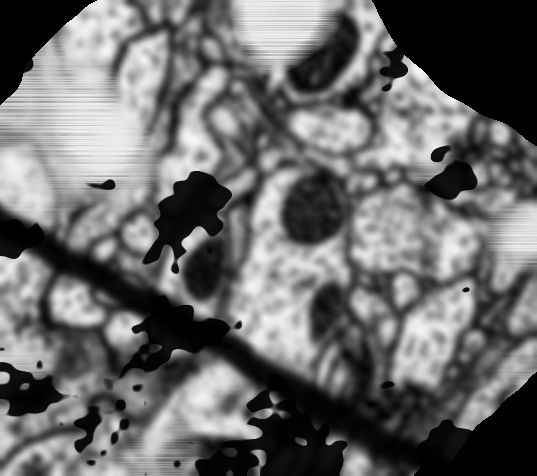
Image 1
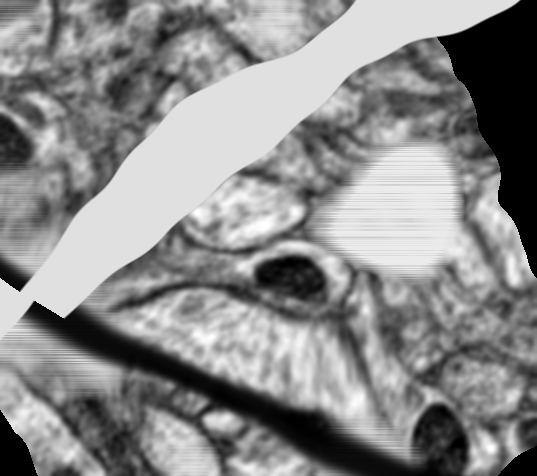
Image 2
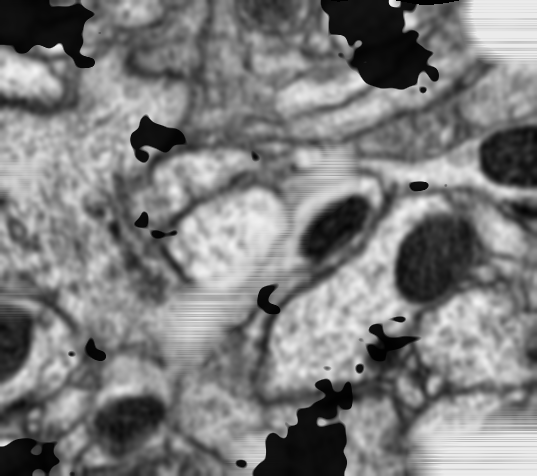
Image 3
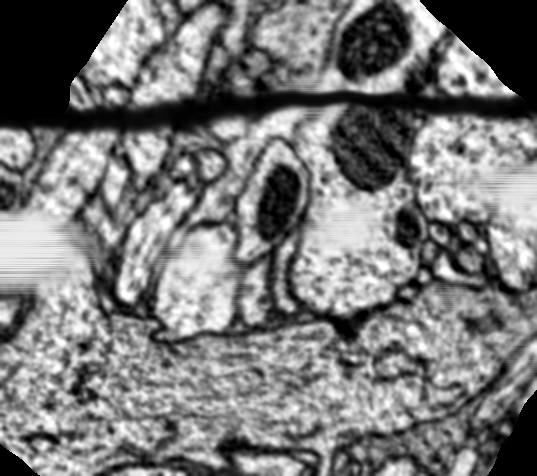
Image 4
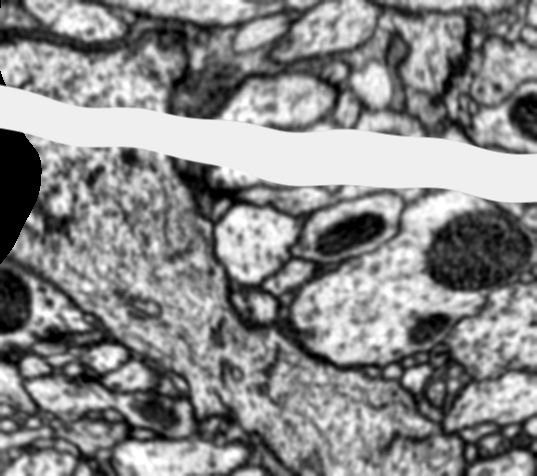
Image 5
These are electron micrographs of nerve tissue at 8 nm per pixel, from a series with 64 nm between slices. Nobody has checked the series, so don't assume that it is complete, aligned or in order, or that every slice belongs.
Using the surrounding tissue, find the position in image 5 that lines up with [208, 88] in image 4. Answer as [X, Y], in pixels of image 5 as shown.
[442, 13]

